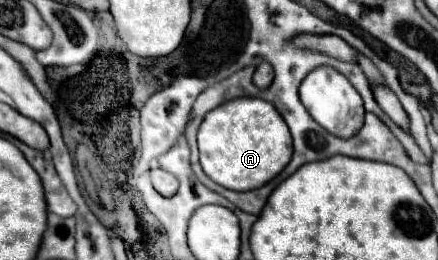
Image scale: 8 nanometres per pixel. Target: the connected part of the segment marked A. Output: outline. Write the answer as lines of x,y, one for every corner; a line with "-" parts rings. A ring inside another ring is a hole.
233,98
211,110
201,122
199,154
203,172
229,190
255,190
275,178
291,160
291,134
277,108
261,98

